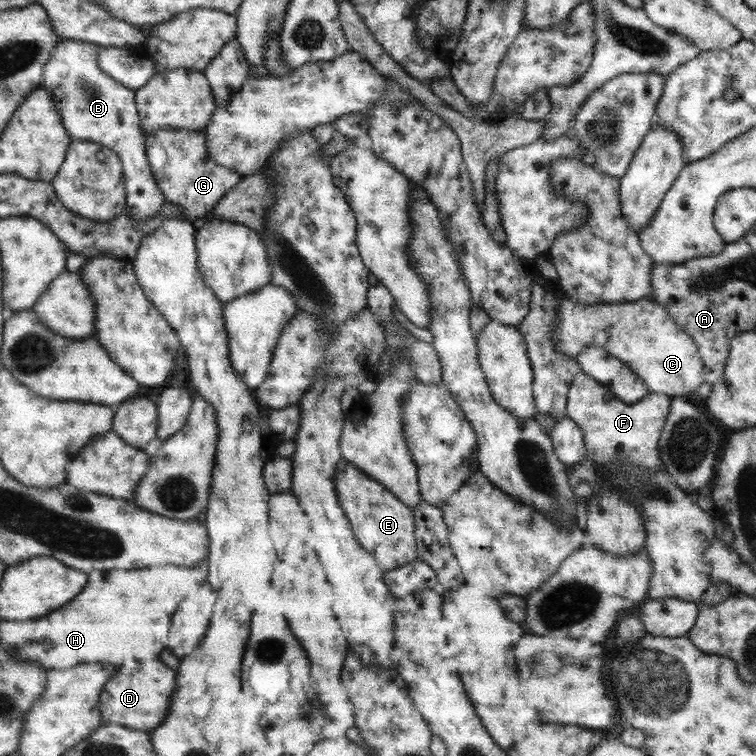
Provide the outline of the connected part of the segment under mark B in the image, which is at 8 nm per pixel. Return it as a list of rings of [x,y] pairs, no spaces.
[[[60,39],[44,65],[40,87],[55,94],[63,125],[72,140],[96,142],[120,157],[125,180],[125,212],[136,223],[144,223],[160,212],[165,198],[147,159],[135,91],[110,78],[98,66],[99,49],[91,42]]]

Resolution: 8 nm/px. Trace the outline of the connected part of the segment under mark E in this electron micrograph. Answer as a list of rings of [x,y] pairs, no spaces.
[[[344,459],[336,467],[335,489],[356,540],[376,559],[383,571],[394,570],[417,559],[412,507],[400,502],[385,486]]]

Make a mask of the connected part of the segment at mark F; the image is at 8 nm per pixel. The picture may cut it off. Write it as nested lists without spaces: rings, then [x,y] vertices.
[[[580,370],[572,379],[565,415],[582,429],[587,458],[595,464],[597,470],[604,471],[617,456],[625,456],[631,464],[659,470],[663,466],[659,442],[671,399],[671,396],[648,391],[643,399],[635,403],[623,403],[605,386]]]

